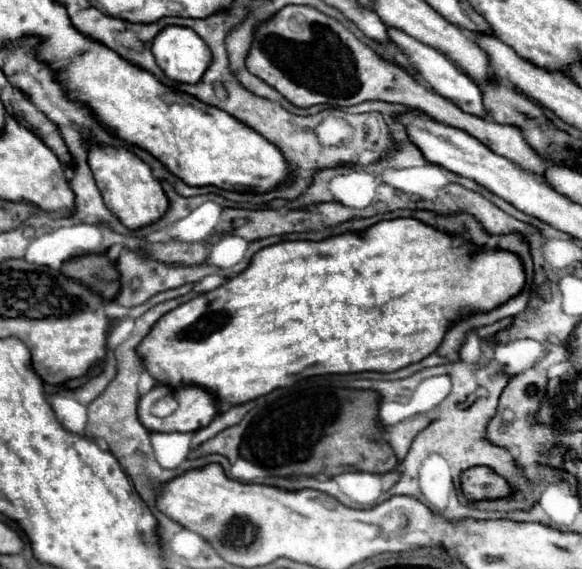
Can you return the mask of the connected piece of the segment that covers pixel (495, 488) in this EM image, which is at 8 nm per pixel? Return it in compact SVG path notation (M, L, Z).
M472 467L462 473L462 493L470 501L478 499L496 499L496 497L506 497L510 495L508 483L494 475L492 469L488 467Z

